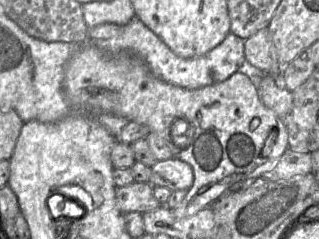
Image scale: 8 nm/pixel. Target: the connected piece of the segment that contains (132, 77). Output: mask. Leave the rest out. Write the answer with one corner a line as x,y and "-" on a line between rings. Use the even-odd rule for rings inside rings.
83,45
72,55
66,66
63,87
71,114
96,117
98,114
110,113
145,125
150,132
157,133
165,141
174,158
191,165
194,172
193,184
183,200
171,209
178,219
192,216
211,206
223,194
229,192
229,188
236,182
261,178
288,149
288,133
283,120
260,100
255,85
255,74
251,78
241,72
241,69
223,82
198,89
187,89
154,76
135,56
113,56
102,52
94,45
-
176,119
186,122
172,127

